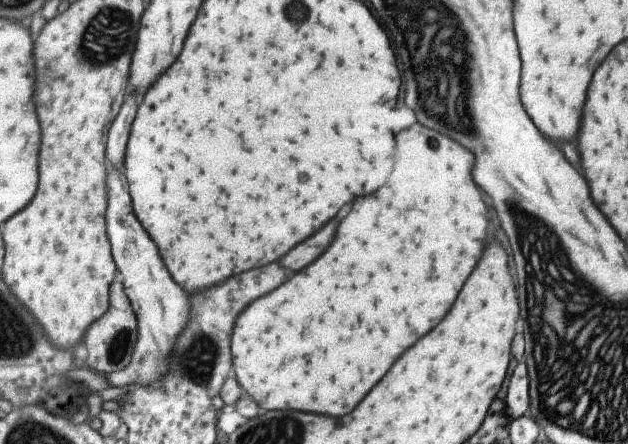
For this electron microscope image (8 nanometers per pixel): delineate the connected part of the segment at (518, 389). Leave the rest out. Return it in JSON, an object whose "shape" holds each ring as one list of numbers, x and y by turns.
{"shape":[[522,361,516,365,516,369,512,371,508,379,504,401,506,413,511,420,524,415,526,409,529,408,528,375]]}

